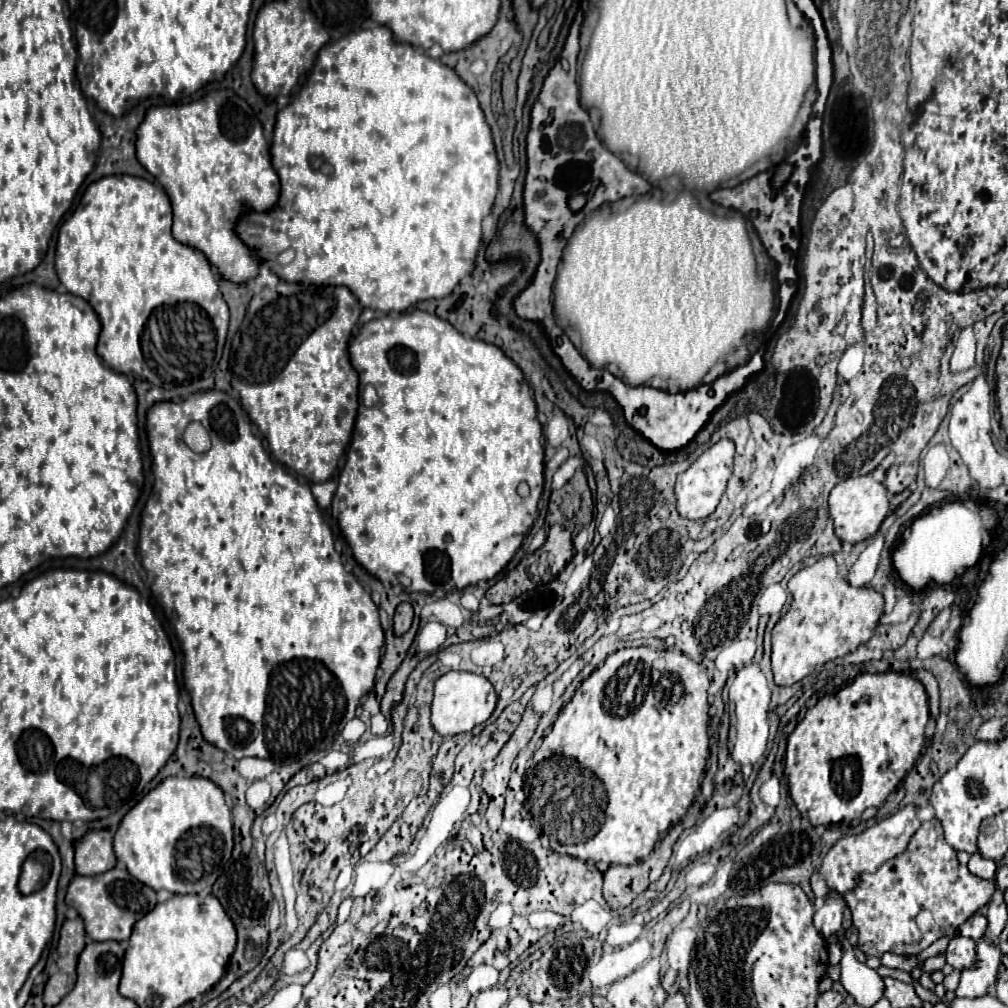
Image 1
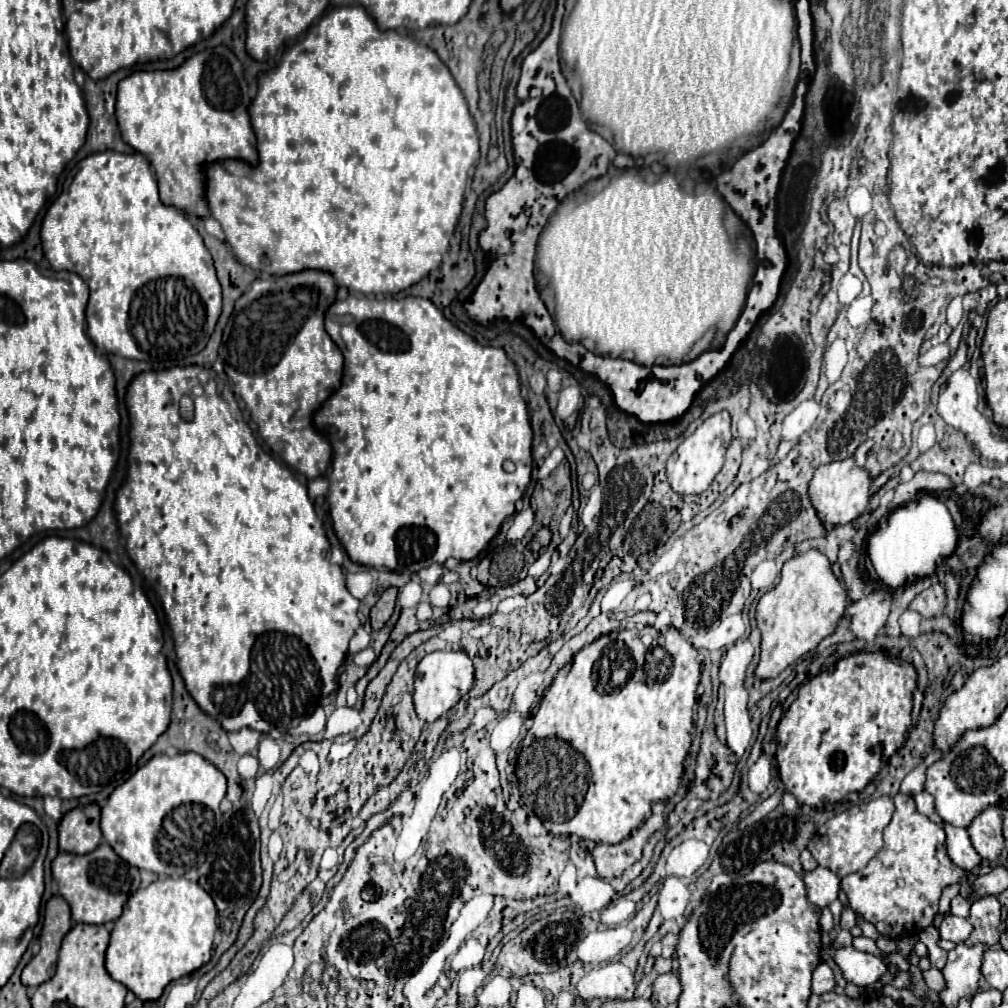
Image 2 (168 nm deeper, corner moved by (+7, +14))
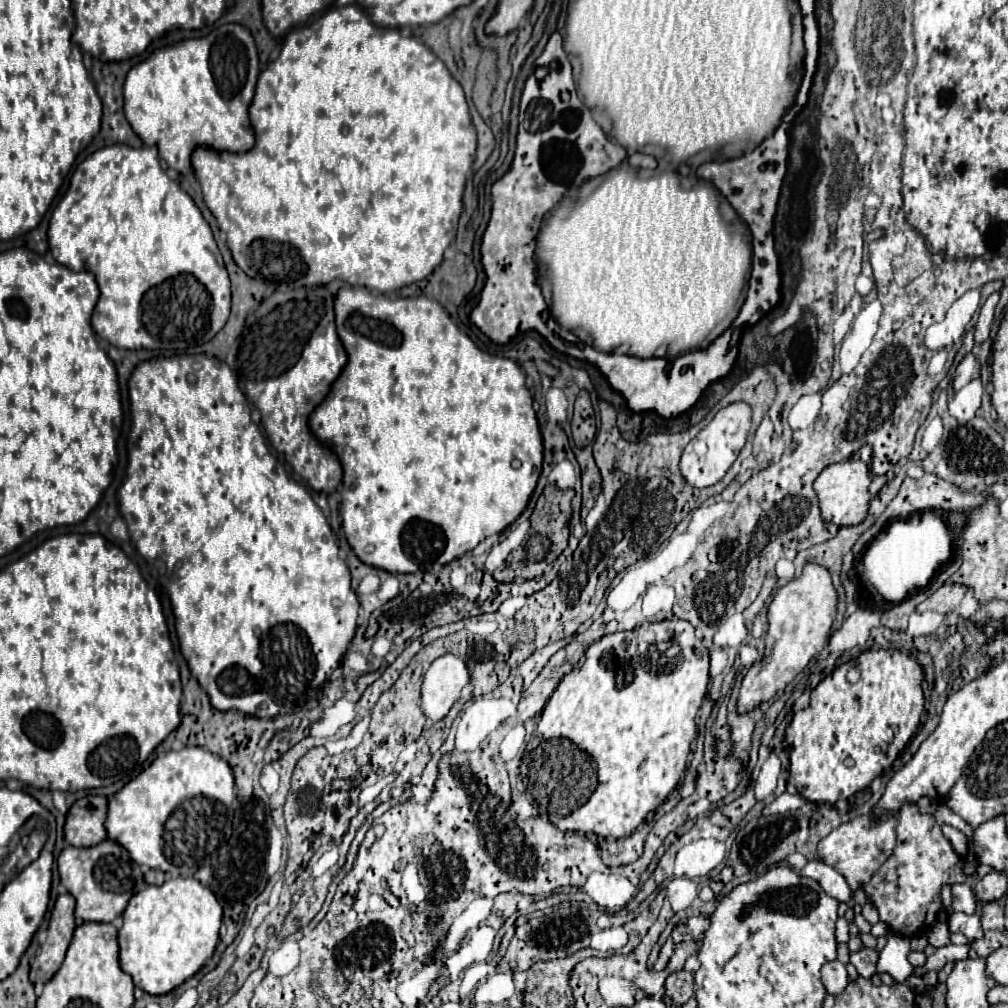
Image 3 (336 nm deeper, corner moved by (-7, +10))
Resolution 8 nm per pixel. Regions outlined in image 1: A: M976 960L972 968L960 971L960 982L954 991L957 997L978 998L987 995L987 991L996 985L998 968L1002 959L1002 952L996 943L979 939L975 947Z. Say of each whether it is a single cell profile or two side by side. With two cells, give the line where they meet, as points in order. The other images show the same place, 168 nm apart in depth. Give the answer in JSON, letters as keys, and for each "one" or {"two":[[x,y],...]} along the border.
{"A":"one"}

